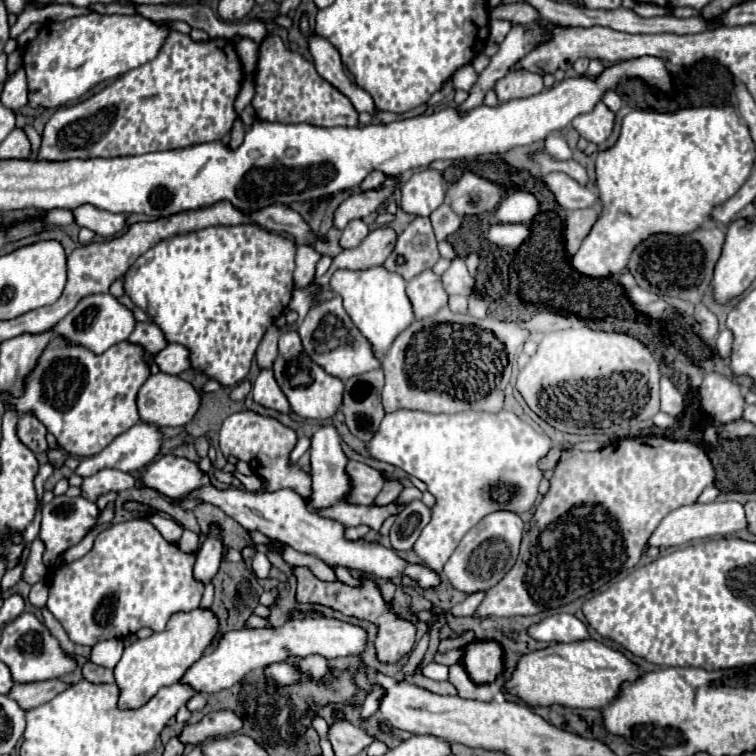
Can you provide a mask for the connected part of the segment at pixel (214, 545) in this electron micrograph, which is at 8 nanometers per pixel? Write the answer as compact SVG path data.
M212 532L208 536L208 540L200 546L198 554L196 554L196 562L194 562L194 578L200 584L210 584L212 578L218 572L222 560L222 542L218 538L216 532Z

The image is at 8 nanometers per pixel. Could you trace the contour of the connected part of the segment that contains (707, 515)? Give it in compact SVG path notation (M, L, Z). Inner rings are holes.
M728 500L728 502L710 502L710 504L702 504L702 502L694 502L688 506L680 506L674 512L670 512L660 526L652 532L648 546L656 546L656 548L672 548L672 546L682 546L690 540L700 540L700 538L712 538L712 536L726 536L738 530L744 530L748 526L746 514L744 514L744 506L740 502Z

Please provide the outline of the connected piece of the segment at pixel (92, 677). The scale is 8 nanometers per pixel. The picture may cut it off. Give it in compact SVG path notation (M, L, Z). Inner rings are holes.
M86 662L82 666L82 674L88 682L94 682L94 684L102 684L102 682L114 682L114 676L112 676L112 670L108 668L102 668L102 666L96 666L94 662Z

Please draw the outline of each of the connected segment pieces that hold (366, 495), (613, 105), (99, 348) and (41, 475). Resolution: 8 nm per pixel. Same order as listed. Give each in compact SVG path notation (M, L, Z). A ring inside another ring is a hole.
M348 460L346 464L346 474L350 478L350 492L346 494L346 502L358 504L358 506L368 506L374 502L378 492L384 486L384 476L382 472L374 470L366 462L356 462Z
M610 88L610 90L606 90L606 92L604 92L602 102L604 102L610 110L614 110L614 112L618 112L618 110L620 110L620 106L622 106L622 100L620 100L620 96L616 94L616 90L614 90L614 88Z
M90 294L84 296L76 308L72 312L68 312L56 326L52 332L56 332L58 336L62 336L66 342L70 342L72 346L84 346L94 354L104 354L110 346L126 340L130 336L130 332L134 330L134 316L132 312L122 306L114 296L110 294Z
M46 462L46 464L42 464L40 466L40 470L38 470L38 476L36 476L36 480L34 480L34 484L36 484L36 492L38 492L38 498L42 498L42 494L44 494L44 480L50 476L54 472L54 466L50 464L50 462Z

